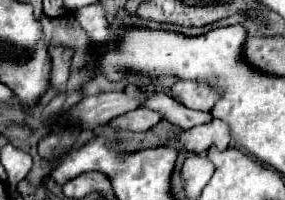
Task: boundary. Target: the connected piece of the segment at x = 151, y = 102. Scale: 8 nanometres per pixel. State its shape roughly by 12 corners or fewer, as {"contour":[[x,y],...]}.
{"contour":[[161,92],[147,94],[143,106],[161,112],[175,126],[199,126],[211,112],[185,108]]}

